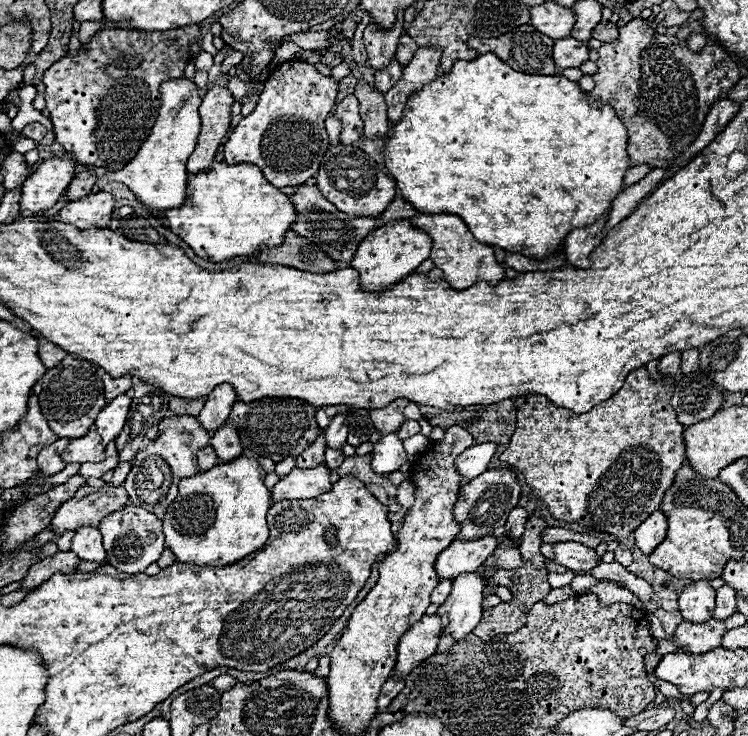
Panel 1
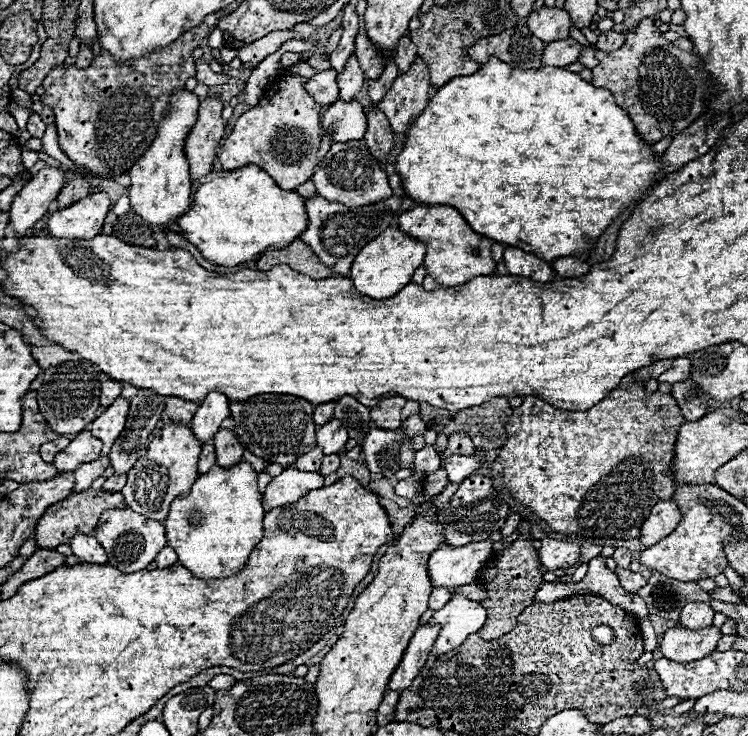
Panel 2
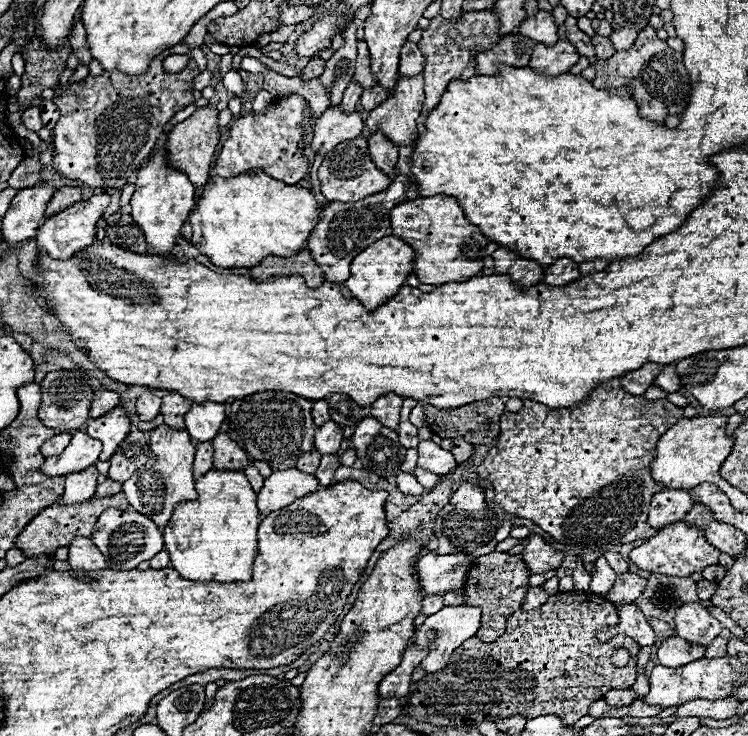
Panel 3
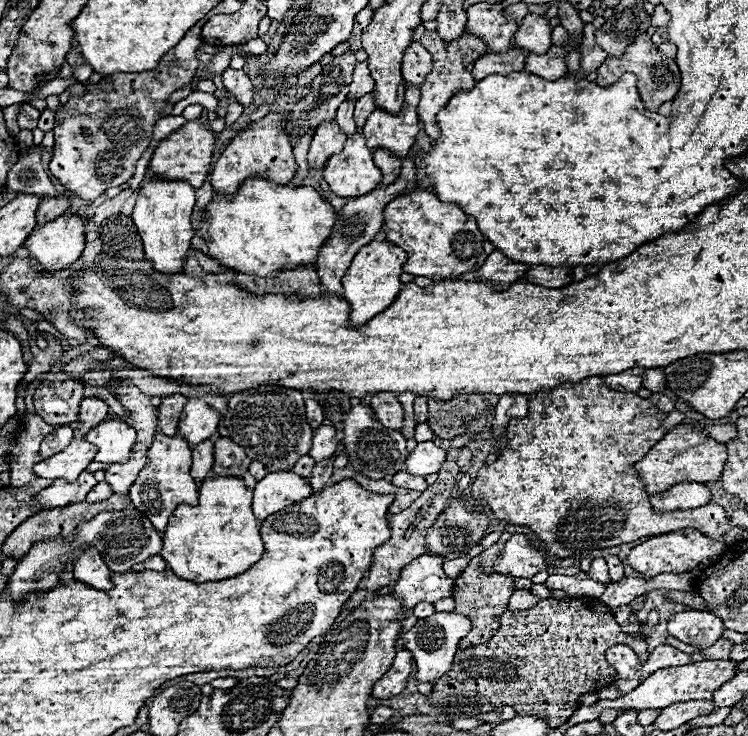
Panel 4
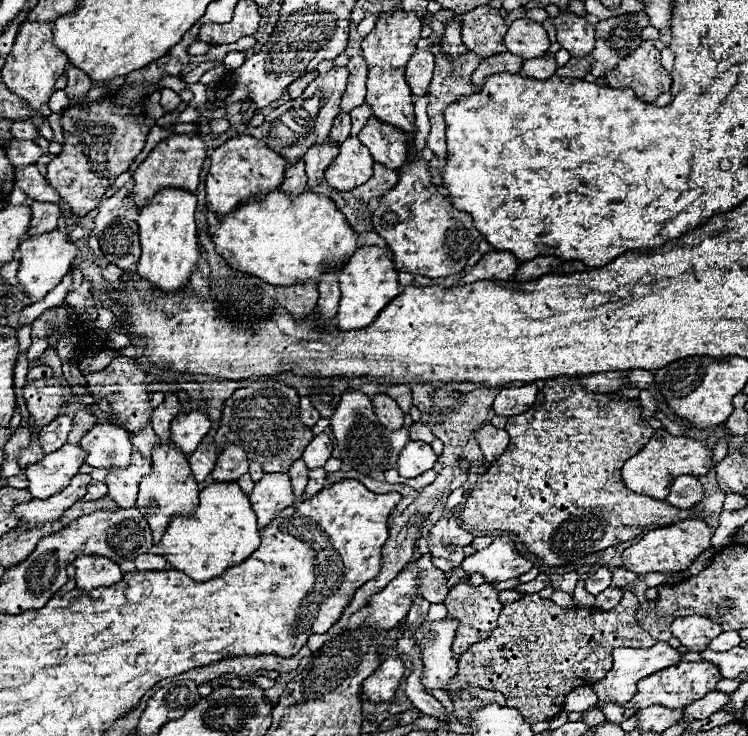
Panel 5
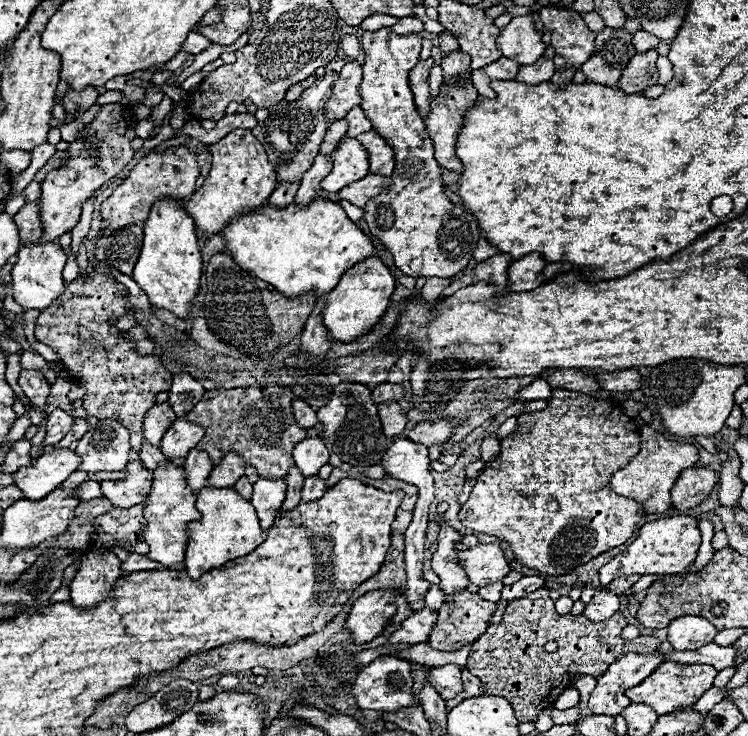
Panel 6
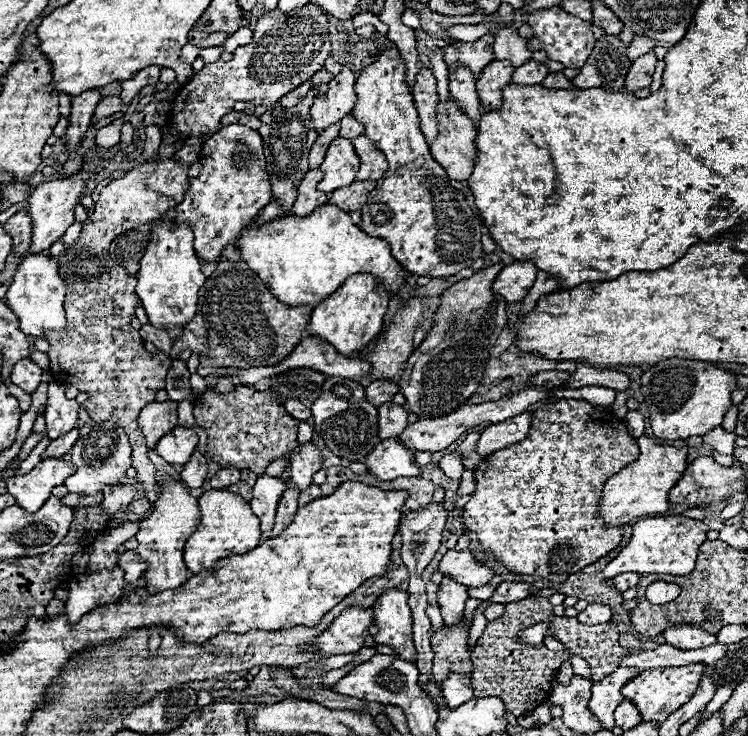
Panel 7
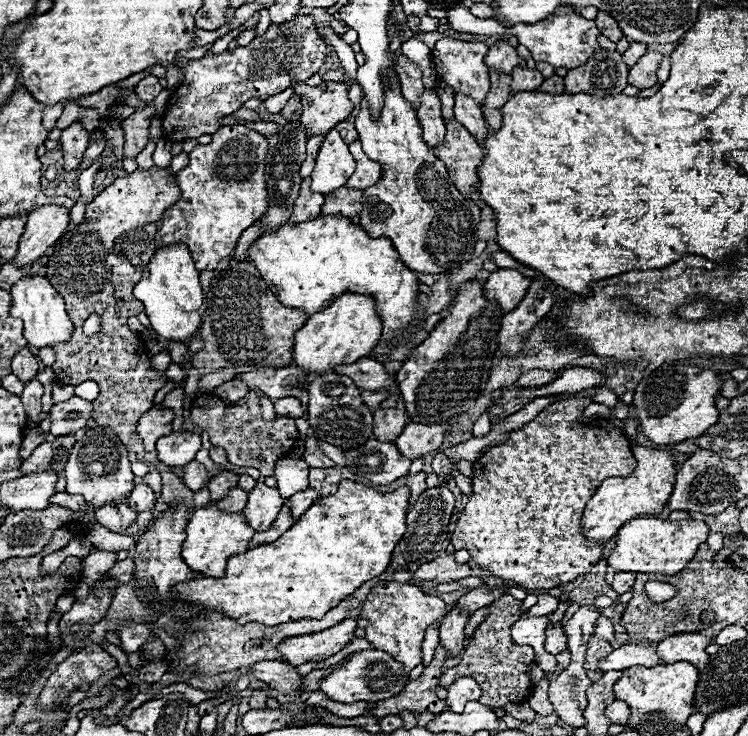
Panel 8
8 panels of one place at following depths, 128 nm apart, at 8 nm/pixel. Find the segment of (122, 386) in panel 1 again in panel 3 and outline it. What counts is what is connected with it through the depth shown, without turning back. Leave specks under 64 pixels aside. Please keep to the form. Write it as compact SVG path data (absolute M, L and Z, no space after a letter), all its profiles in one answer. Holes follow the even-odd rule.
M98 388L94 392L94 402L90 406L90 418L100 418L100 416L108 414L112 408L116 408L118 404L120 404L120 396L114 390Z

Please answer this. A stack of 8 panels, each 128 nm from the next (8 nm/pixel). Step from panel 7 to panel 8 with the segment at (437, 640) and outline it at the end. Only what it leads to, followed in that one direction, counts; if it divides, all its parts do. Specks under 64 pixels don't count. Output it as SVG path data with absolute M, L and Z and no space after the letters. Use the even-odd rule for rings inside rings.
M438 646L434 652L434 660L430 662L430 666L424 670L424 674L410 682L402 694L394 696L394 698L386 698L382 702L378 702L376 710L372 710L370 714L374 718L384 718L388 714L400 714L400 712L418 712L418 710L430 710L434 714L440 714L444 710L444 700L440 700L436 696L436 688L438 682L442 678L442 674L446 670L440 670L442 664L450 658L448 650L444 646Z

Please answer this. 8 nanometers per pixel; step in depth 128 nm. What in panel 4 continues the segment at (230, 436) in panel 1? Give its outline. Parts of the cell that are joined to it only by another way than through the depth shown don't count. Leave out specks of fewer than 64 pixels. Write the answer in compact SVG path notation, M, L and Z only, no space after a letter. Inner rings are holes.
M218 438L214 442L214 472L220 476L242 476L248 472L250 458L230 438Z

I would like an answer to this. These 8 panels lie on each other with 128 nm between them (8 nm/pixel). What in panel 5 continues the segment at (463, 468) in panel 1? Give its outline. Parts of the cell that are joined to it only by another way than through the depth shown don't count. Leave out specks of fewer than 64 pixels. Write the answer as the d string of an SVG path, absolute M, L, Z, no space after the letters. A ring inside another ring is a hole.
M410 440L398 456L398 472L404 478L413 478L432 470L438 460L438 454L426 442Z

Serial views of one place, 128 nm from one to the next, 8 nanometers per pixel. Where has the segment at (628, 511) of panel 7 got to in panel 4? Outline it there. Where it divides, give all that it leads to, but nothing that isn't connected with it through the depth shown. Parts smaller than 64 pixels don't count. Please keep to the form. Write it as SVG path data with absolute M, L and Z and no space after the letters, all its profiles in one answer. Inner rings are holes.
M680 424L652 446L652 450L636 464L636 470L642 476L642 480L646 480L648 494L656 494L666 492L670 490L670 486L686 480L700 484L718 482L724 462L726 462L726 444L720 444L714 438L704 436L702 424Z

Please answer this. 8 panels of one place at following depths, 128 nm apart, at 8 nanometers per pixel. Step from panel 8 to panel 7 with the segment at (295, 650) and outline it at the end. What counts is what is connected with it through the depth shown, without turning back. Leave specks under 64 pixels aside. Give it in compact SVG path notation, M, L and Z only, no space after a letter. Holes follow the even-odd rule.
M352 606L344 610L326 632L316 640L316 648L322 654L352 654L364 648L368 628L374 624L374 608Z

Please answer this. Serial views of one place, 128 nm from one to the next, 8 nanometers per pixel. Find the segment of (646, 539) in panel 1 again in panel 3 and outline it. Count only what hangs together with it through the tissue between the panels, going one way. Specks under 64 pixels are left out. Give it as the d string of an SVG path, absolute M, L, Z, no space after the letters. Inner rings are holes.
M662 490L654 494L650 512L648 512L648 526L660 530L668 524L680 522L690 510L694 502L688 490Z

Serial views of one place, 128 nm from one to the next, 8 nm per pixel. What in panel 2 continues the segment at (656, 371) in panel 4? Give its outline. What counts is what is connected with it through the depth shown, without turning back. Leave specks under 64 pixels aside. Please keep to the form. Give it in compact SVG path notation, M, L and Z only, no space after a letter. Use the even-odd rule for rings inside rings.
M676 358L674 360L674 366L670 370L666 370L666 374L662 374L662 382L682 382L690 376L690 366L692 366L692 360L690 358Z

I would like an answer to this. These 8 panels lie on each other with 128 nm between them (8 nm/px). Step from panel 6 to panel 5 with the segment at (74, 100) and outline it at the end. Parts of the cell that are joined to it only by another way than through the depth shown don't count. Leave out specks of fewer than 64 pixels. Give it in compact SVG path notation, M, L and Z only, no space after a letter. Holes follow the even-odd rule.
M72 64L68 66L66 76L68 76L66 94L68 94L70 98L80 98L80 96L84 96L84 94L92 88L88 74L86 74L86 72L82 72L82 70L78 70L78 68L76 68L76 66L72 66Z

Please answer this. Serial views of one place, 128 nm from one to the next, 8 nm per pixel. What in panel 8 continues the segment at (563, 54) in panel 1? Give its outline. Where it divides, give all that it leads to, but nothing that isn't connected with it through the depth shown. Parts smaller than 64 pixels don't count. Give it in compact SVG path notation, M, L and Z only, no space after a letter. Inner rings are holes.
M514 68L512 70L512 92L536 90L544 82L544 76L536 68Z

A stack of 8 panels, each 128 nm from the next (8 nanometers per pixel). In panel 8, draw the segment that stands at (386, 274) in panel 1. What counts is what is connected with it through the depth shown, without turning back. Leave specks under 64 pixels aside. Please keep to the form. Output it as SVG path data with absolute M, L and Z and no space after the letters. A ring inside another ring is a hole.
M346 292L338 296L328 308L316 312L296 332L294 360L300 368L310 372L330 370L338 364L350 364L364 358L382 336L382 318L376 312L376 300L368 294Z

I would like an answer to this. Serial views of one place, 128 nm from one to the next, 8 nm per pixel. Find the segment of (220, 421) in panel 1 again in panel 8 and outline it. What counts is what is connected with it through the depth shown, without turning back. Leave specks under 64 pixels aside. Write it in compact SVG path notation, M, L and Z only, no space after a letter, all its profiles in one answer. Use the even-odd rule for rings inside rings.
M172 432L170 436L162 436L156 442L158 460L166 466L186 466L194 460L200 450L200 434L190 432Z

